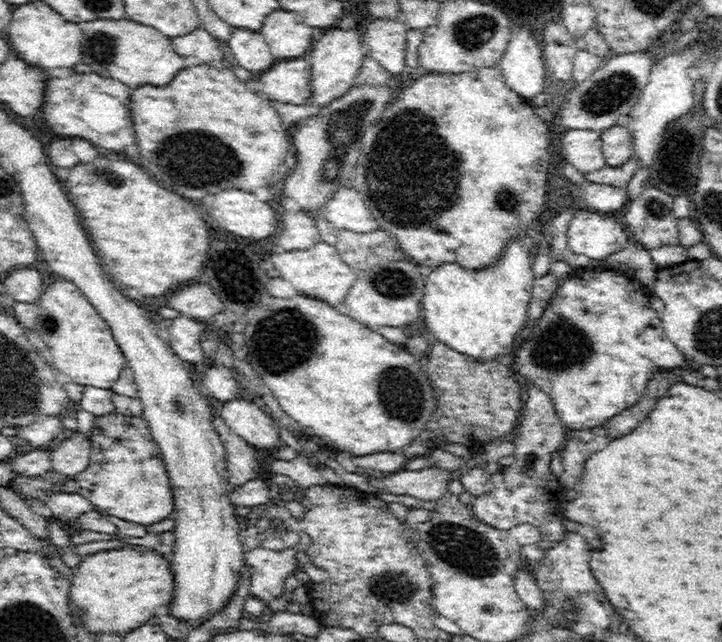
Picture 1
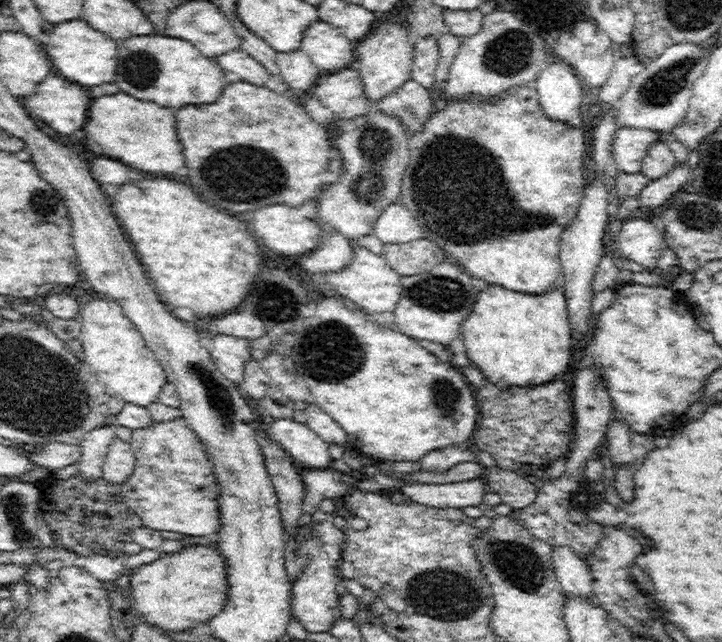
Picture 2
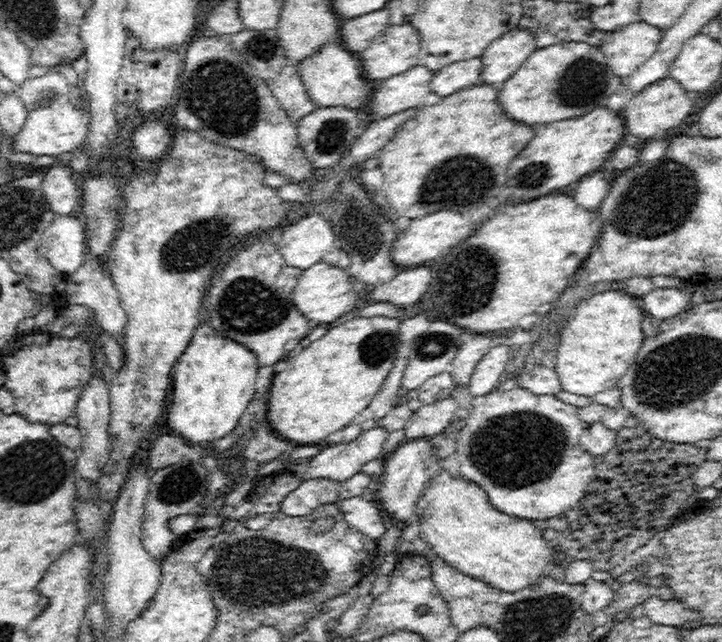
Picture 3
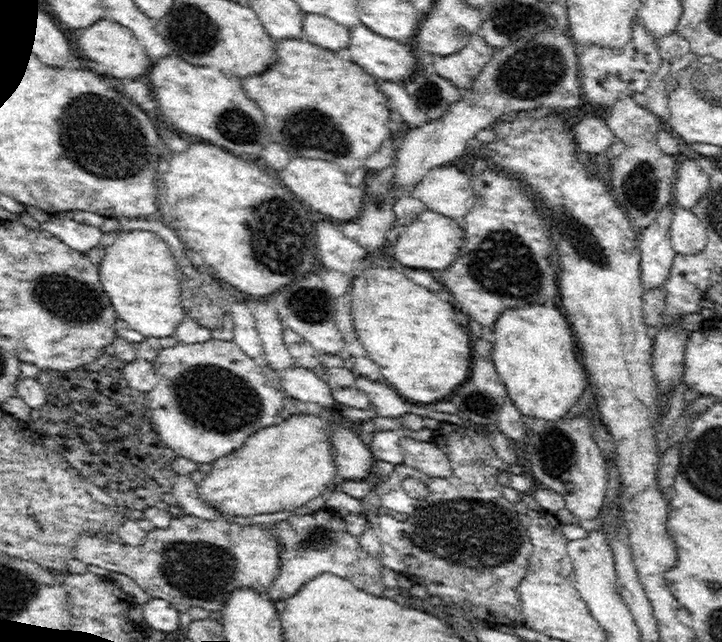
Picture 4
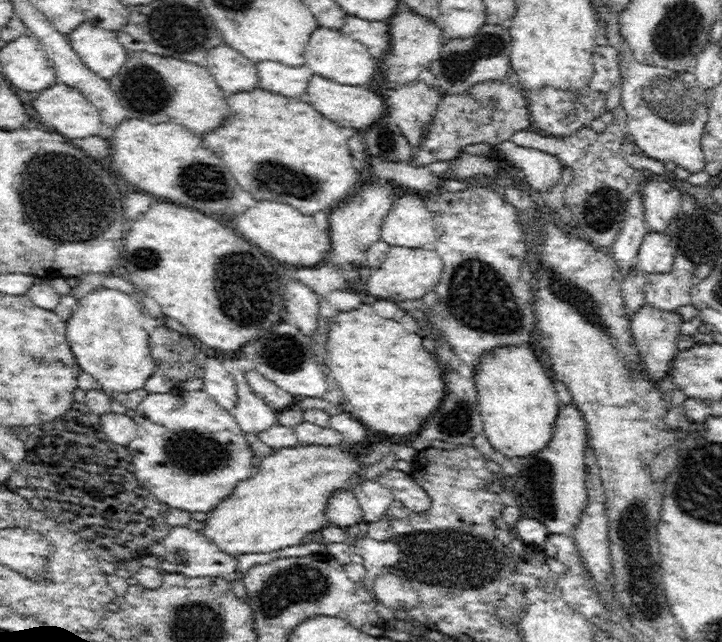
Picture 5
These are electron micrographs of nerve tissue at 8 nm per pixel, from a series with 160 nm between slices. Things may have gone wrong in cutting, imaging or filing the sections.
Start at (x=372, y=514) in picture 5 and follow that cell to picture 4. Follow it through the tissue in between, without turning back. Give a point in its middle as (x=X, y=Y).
(x=385, y=446)

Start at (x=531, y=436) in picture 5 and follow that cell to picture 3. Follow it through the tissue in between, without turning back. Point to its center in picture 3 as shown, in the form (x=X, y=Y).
(x=212, y=383)

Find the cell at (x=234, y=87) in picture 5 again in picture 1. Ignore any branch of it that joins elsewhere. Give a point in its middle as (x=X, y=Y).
(x=154, y=2)

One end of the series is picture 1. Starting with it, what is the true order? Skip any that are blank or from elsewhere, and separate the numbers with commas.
1, 2, 3, 4, 5

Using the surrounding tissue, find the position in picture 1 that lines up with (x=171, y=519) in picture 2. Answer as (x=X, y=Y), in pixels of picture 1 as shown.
(x=124, y=504)

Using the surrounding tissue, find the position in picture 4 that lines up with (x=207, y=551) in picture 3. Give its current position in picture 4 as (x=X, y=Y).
(x=526, y=524)

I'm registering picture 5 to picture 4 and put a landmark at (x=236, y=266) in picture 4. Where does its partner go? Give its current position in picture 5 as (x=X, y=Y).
(x=205, y=317)

